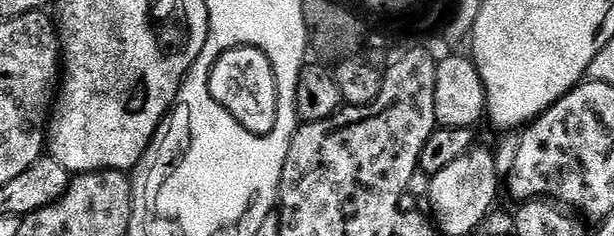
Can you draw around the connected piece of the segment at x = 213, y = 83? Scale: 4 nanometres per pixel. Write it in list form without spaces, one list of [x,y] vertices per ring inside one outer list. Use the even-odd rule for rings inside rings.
[[[237,47],[219,56],[210,72],[210,92],[214,101],[233,114],[241,126],[250,133],[266,136],[276,125],[279,99],[276,96],[276,79],[272,64],[265,54],[255,47]]]

